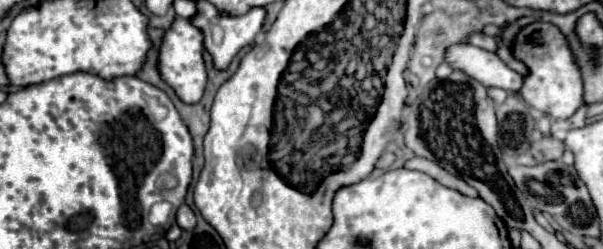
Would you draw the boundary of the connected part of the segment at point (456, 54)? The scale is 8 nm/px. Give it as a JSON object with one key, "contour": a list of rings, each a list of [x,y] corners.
{"contour":[[[471,44],[449,46],[445,50],[445,62],[453,70],[475,78],[485,88],[503,88],[509,92],[517,92],[523,82],[523,76],[503,64],[495,52]]]}

